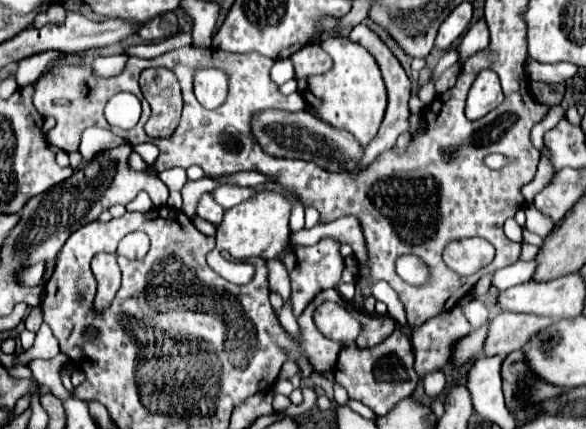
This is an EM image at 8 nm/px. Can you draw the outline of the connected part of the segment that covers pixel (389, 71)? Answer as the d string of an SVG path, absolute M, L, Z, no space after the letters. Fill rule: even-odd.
M356 25L356 27L350 31L348 37L350 37L350 41L360 43L366 51L372 53L372 57L376 59L376 63L378 63L378 67L380 67L382 79L384 79L384 83L386 83L386 93L388 93L388 107L386 107L386 115L384 115L380 133L378 133L378 137L366 147L366 155L364 155L364 159L362 159L360 165L358 165L358 169L362 169L362 167L370 165L382 151L392 149L394 143L396 143L396 139L398 139L398 135L404 133L404 131L408 131L408 127L410 127L410 123L408 123L408 119L410 119L410 107L408 107L408 99L410 99L410 79L408 79L408 75L404 73L404 69L402 69L402 65L398 63L398 59L392 55L392 51L380 41L378 35L372 33L366 25Z

